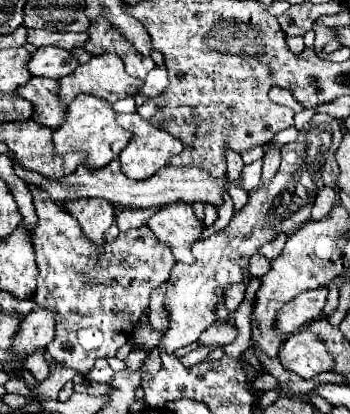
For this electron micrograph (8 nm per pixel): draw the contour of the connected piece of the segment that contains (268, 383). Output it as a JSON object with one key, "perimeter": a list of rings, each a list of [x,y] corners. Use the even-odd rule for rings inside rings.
{"perimeter":[[[264,374],[264,375],[260,375],[258,376],[254,381],[251,382],[251,388],[253,388],[253,390],[257,390],[258,391],[268,391],[271,389],[275,389],[278,386],[278,382],[277,380],[270,374]]]}

